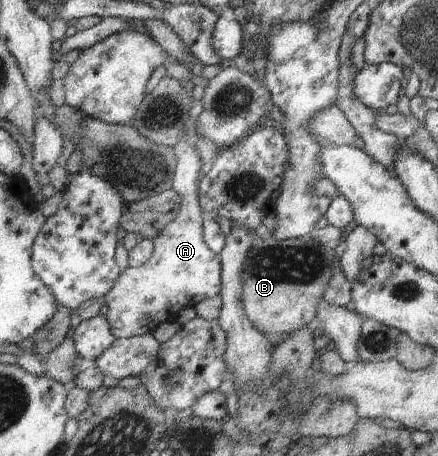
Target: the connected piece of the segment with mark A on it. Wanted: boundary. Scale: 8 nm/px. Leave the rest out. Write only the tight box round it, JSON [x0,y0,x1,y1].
[105,138,222,339]

